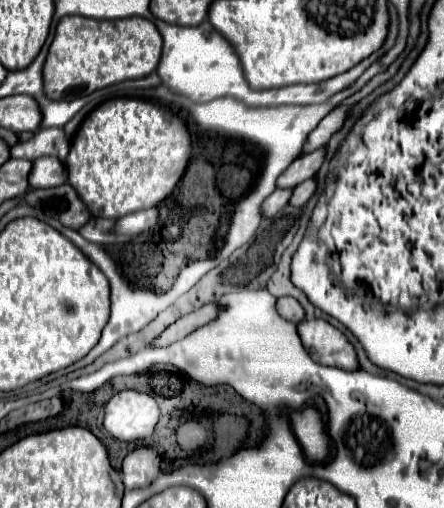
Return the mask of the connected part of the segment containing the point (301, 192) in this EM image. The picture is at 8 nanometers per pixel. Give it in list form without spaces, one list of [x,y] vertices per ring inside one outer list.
[[[313,179],[303,181],[301,185],[297,185],[297,187],[293,189],[293,197],[289,199],[289,205],[293,205],[293,207],[305,205],[305,203],[309,201],[309,197],[313,195],[313,191],[315,191],[315,181],[313,181]]]

